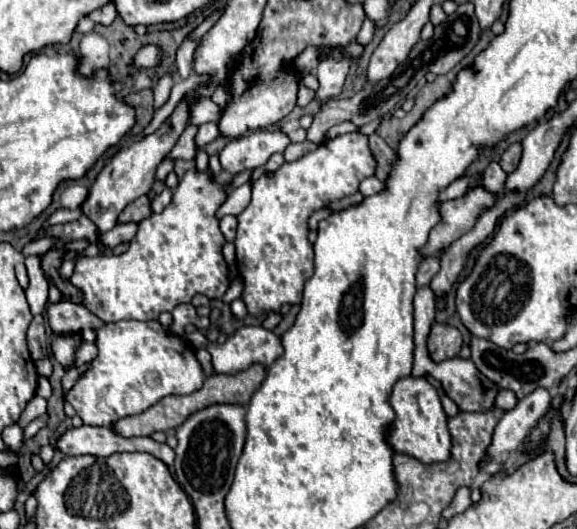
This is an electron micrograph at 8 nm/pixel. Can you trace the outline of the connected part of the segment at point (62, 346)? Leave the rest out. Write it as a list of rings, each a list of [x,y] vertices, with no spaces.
[[[68,334],[68,336],[54,336],[54,344],[52,344],[52,350],[54,350],[54,356],[56,360],[68,368],[72,364],[72,356],[74,356],[74,350],[76,350],[76,344],[78,344],[78,334]]]

